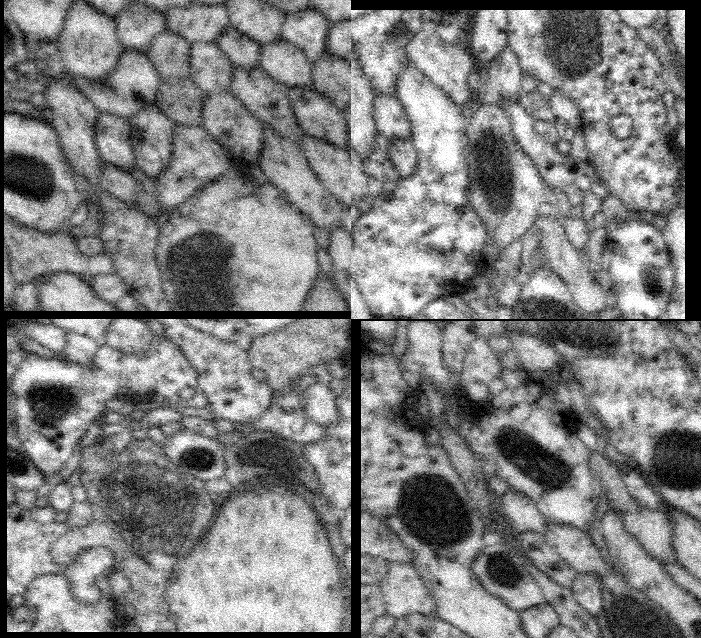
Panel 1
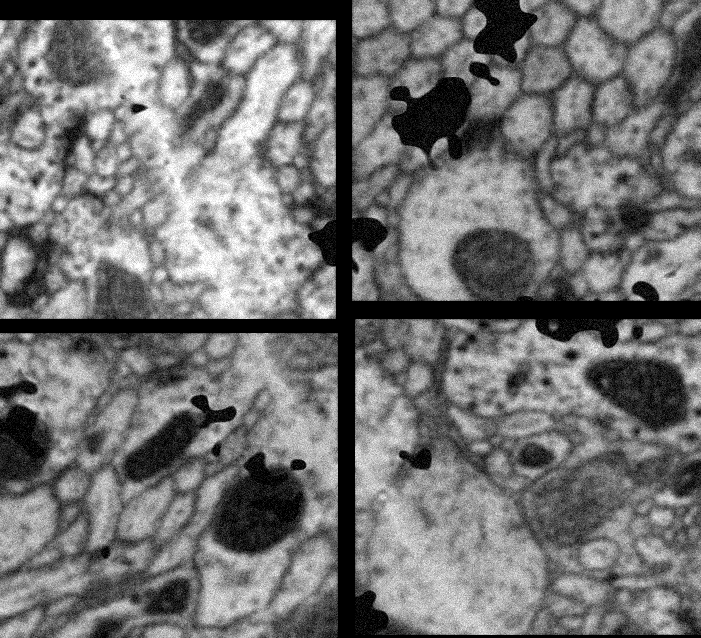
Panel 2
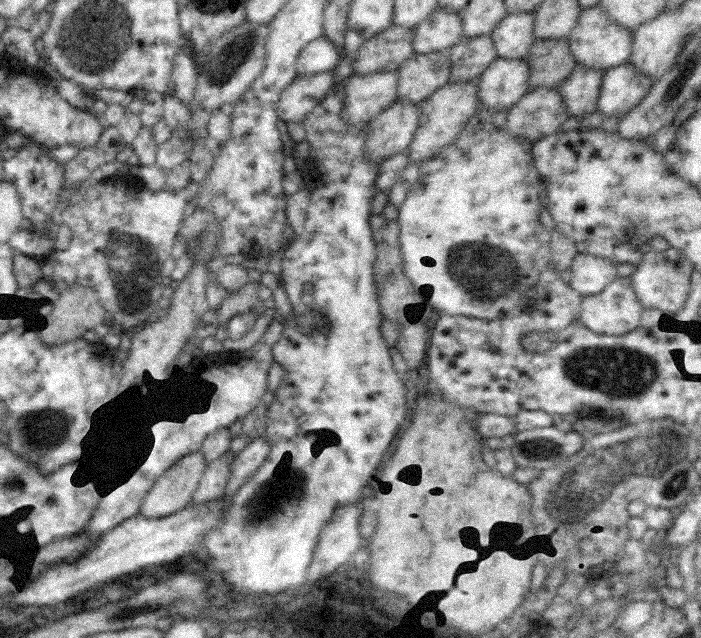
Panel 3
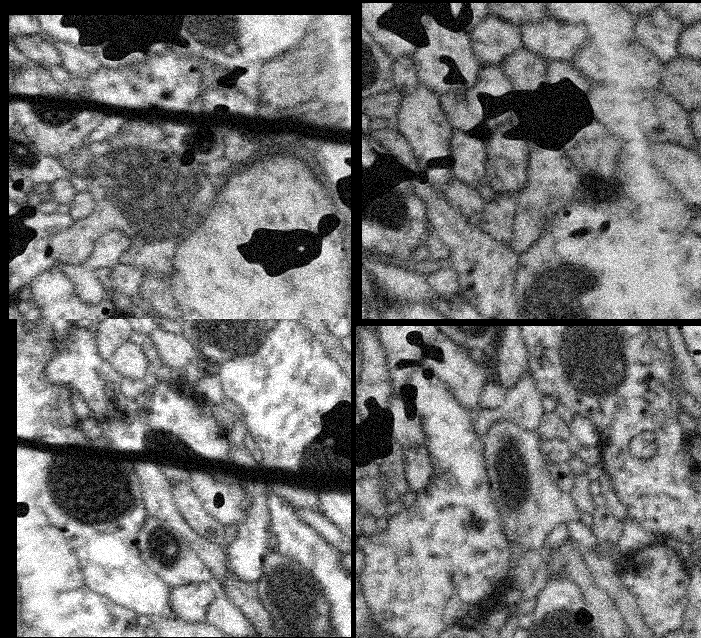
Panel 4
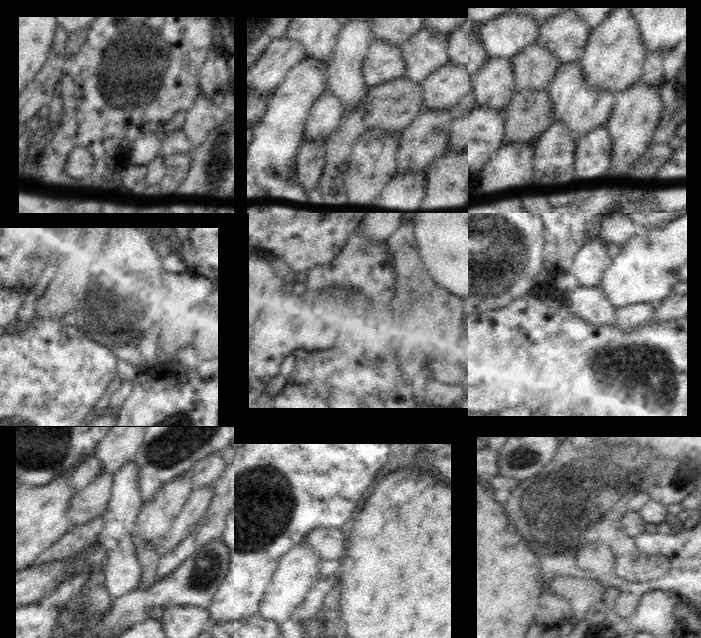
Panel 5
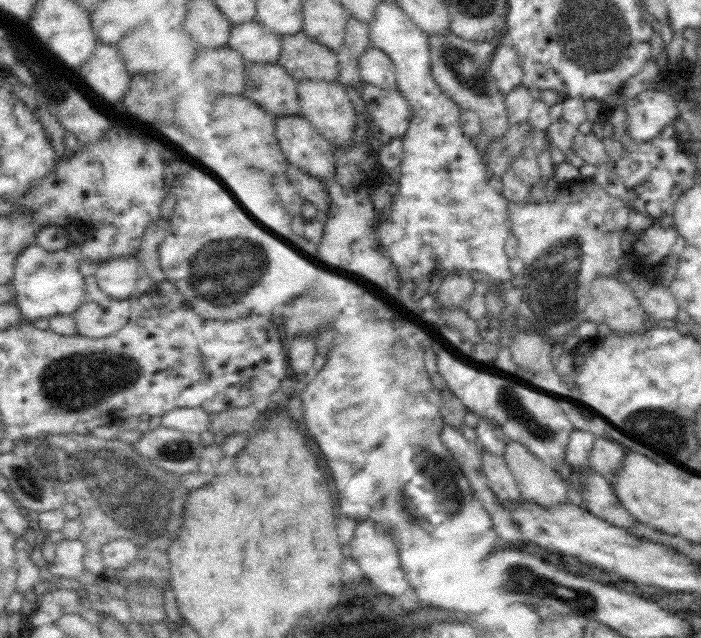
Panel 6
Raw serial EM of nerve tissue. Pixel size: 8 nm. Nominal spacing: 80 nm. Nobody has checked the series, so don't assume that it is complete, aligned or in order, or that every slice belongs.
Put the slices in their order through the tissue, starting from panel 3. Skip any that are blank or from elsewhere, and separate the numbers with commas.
3, 6, 2, 5, 4, 1

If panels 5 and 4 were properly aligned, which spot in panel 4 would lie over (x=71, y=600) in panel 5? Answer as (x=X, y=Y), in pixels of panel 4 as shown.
(x=303, y=576)

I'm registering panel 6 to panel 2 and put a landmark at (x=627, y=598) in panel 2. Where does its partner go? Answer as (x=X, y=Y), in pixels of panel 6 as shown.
(x=87, y=600)

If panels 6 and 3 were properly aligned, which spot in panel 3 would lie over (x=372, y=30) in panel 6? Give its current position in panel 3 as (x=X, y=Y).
(x=318, y=29)

